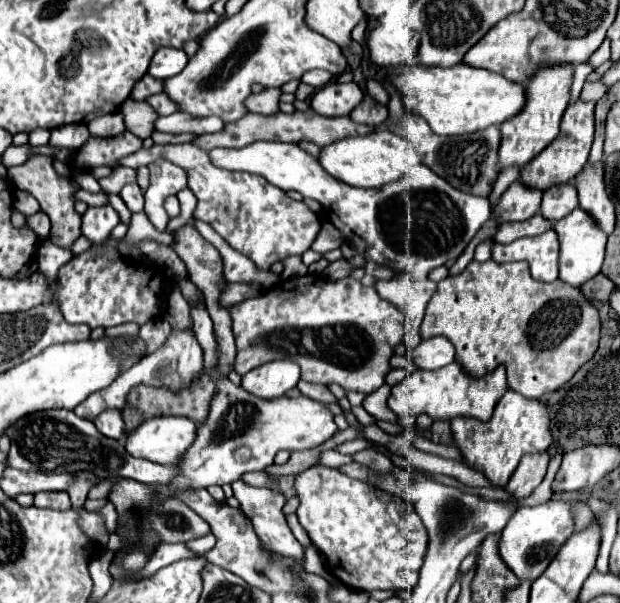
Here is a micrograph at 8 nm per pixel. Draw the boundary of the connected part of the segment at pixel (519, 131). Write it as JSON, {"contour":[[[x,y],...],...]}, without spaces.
{"contour":[[[570,63],[538,67],[530,75],[526,83],[526,103],[522,111],[500,125],[500,131],[504,135],[500,145],[500,169],[508,165],[518,165],[518,167],[526,165],[530,159],[534,159],[544,147],[548,147],[554,141],[554,137],[560,131],[560,119],[570,101],[572,77],[574,77],[574,65]]]}

